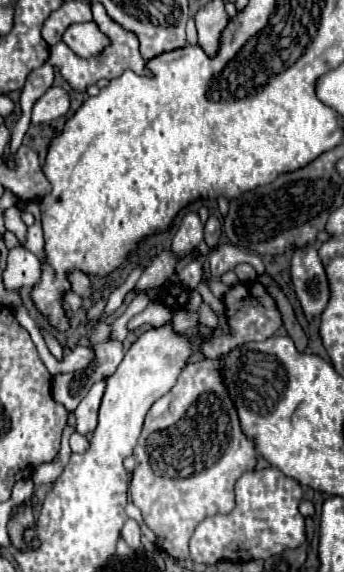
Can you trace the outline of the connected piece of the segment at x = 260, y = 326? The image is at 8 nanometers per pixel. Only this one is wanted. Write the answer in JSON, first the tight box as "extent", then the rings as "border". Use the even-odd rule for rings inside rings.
{"extent":[202,281,282,359],"border":[[[258,281],[240,283],[236,287],[230,287],[230,291],[224,295],[224,305],[226,305],[226,325],[234,329],[234,335],[230,335],[226,331],[224,335],[214,337],[210,343],[204,343],[202,351],[210,359],[220,357],[220,355],[228,353],[230,349],[234,349],[246,341],[264,341],[264,339],[272,337],[276,333],[276,329],[282,325],[274,299],[268,295],[268,291]]]}

